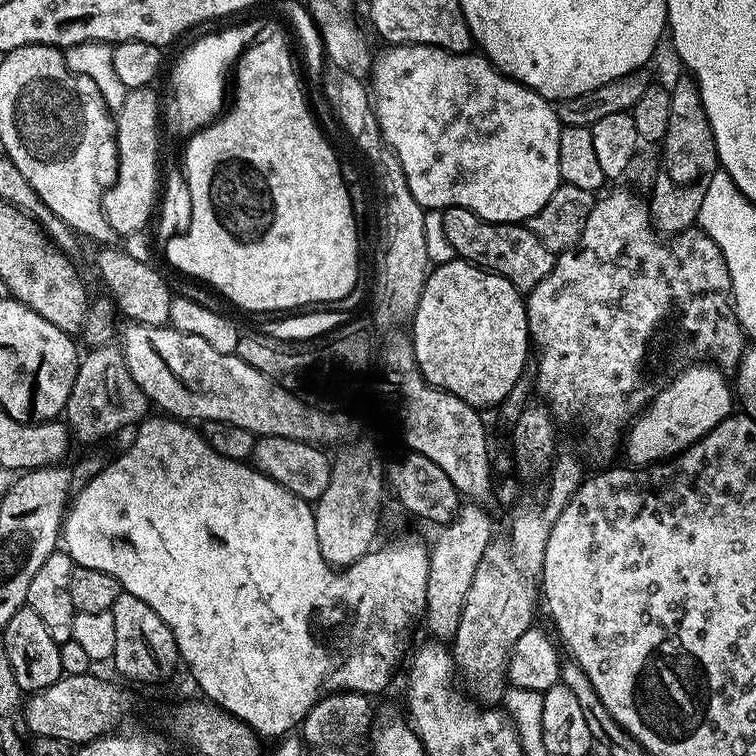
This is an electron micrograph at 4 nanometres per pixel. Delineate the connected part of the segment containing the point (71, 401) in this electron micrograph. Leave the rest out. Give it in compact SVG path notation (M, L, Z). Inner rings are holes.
M119 347L92 348L85 356L83 353L82 359L76 365L74 386L62 413L75 439L77 436L84 444L104 440L123 428L131 429L139 425L149 412L150 399L131 377L126 358Z

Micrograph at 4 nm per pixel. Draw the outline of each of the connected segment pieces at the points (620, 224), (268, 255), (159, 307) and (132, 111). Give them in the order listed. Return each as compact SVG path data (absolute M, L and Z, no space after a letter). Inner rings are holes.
M612 192L609 196L603 196L601 195L593 203L590 218L586 218L586 226L582 226L582 234L578 238L578 242L574 242L574 246L570 246L566 251L555 257L550 274L546 274L546 278L542 278L542 282L538 282L538 286L534 286L526 296L528 334L531 347L535 352L534 364L536 360L536 372L534 371L535 395L541 401L547 403L557 421L580 420L585 434L588 435L588 448L596 456L611 454L612 447L615 444L617 447L618 441L621 439L622 429L625 425L633 419L634 414L639 413L651 404L656 393L677 372L697 362L711 362L724 370L727 370L727 368L729 370L735 369L746 347L744 331L740 329L740 324L732 313L730 274L726 270L726 262L722 258L722 252L718 250L718 246L714 246L712 239L705 232L699 230L678 232L669 235L667 238L661 238L656 229L652 227L648 205L643 199L640 201L632 192Z
M268 34L261 35L255 43L249 45L243 53L240 55L240 59L237 60L234 67L234 78L236 74L236 97L231 97L230 103L227 105L226 111L217 116L214 121L205 125L203 128L196 130L187 137L188 145L184 148L184 162L182 161L182 169L185 178L185 182L188 183L190 192L190 218L189 222L183 230L177 232L176 236L169 238L169 240L163 245L164 256L177 268L180 272L185 272L188 276L193 276L196 280L205 280L212 288L217 288L226 299L232 304L237 304L240 308L245 308L245 313L251 312L268 312L271 314L277 314L277 312L284 312L287 308L292 310L298 310L302 306L306 306L310 302L323 302L331 299L346 298L352 291L358 288L356 279L360 276L360 240L356 237L356 224L358 224L358 217L352 213L352 196L348 192L348 184L343 181L342 174L340 173L341 161L336 160L336 152L328 145L326 137L320 133L320 128L316 125L316 120L312 117L312 112L308 109L308 100L304 97L304 88L300 85L300 76L296 73L296 64L292 61L292 52L288 49L288 44L280 36L268 36Z
M120 246L101 247L96 256L96 268L100 271L100 280L108 287L107 295L116 305L119 315L137 324L149 324L152 327L167 325L170 320L170 306L174 292L168 289L160 272L149 262L138 262L130 258Z
M155 87L130 88L122 106L115 113L115 139L117 144L117 178L112 188L106 190L103 211L108 223L116 231L117 237L125 238L136 232L143 233L148 227L148 219L153 219L152 207L158 204L158 185L162 180L162 161L160 162L160 100Z

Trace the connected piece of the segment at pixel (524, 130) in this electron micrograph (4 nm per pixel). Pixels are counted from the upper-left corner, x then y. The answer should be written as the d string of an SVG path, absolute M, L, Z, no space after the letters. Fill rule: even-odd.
M397 44L397 45L395 45L395 46L392 46L392 47L389 47L389 48L388 48L388 49L387 49L387 50L384 50L384 51L388 51L388 52L384 52L384 53L382 53L382 54L381 54L381 56L378 56L378 61L377 61L377 62L376 62L376 63L375 63L375 66L374 66L374 79L375 79L375 78L376 78L376 85L374 85L374 84L372 84L372 85L371 85L371 88L370 88L370 91L371 91L371 95L372 95L372 96L373 96L373 97L376 97L376 99L375 99L375 102L374 102L374 107L375 107L375 111L376 111L376 118L377 118L377 122L379 122L379 128L380 128L380 130L381 130L381 134L382 134L382 137L383 137L383 139L384 139L384 141L385 141L385 143L386 143L386 145L388 145L388 146L389 146L389 148L391 148L391 150L392 150L392 152L393 152L393 154L394 154L394 155L396 155L396 156L397 156L397 158L398 158L398 161L400 161L400 163L401 163L401 164L402 164L402 168L403 168L403 169L404 169L404 171L405 171L405 174L406 174L406 183L407 183L407 184L409 184L409 186L410 186L410 194L414 194L414 198L418 198L418 202L419 202L419 203L420 203L420 204L421 204L421 206L422 206L422 207L423 207L423 208L425 208L425 209L426 209L426 210L443 210L443 209L445 209L445 208L465 208L465 209L466 209L466 210L470 210L470 211L471 211L471 212L472 212L472 213L473 213L473 214L475 214L475 215L476 215L476 216L477 216L477 217L478 217L478 218L482 218L482 219L483 219L483 220L489 220L489 222L491 222L491 224L519 224L519 223L521 223L521 222L527 222L527 220L529 220L529 219L530 219L530 217L532 217L532 216L533 216L533 215L534 215L534 214L538 214L538 210L542 210L542 206L546 206L546 202L550 202L550 194L554 194L554 190L558 190L558 189L559 189L559 188L560 188L560 185L561 185L561 183L562 183L562 181L561 181L561 179L560 179L560 171L559 171L559 170L558 170L558 138L559 138L559 137L560 137L560 129L561 129L561 127L562 127L562 125L561 125L561 123L560 123L560 120L559 120L559 118L557 118L557 117L556 117L556 109L555 109L555 107L554 107L554 104L553 104L553 101L551 101L551 100L548 100L548 99L547 99L547 98L546 98L546 97L545 97L545 96L539 96L539 95L538 95L538 94L537 94L537 92L535 92L535 91L534 91L534 90L530 90L530 89L529 89L529 88L528 88L528 87L527 87L527 86L525 86L525 84L520 84L520 83L518 83L518 82L517 82L517 80L512 80L512 79L510 79L510 77L509 77L509 76L506 76L506 75L504 75L504 73L502 73L502 72L499 72L499 71L498 71L498 69L496 69L496 68L495 68L495 66L494 66L494 65L493 65L493 64L492 64L492 63L491 63L491 62L490 62L490 61L488 61L488 59L487 59L487 58L485 58L485 57L484 57L484 56L483 56L483 55L480 55L480 54L461 54L461 53L458 53L458 52L447 52L447 51L446 51L446 50L442 50L442 49L441 49L441 48L431 48L431 47L430 47L430 46L422 46L422 45L421 45L421 44ZM395 80L396 80L396 88L394 88L394 89L392 89L392 90L391 90L391 92L390 92L390 94L389 94L389 96L384 96L384 95L386 95L386 94L387 94L387 92L388 92L388 87L390 87L390 86L391 86L391 84L392 84L392 83L394 83L394 82L395 82Z

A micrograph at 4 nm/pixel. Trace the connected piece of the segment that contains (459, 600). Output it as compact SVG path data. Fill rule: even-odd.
M461 503L452 520L437 531L440 533L437 534L436 541L430 544L426 606L422 620L428 623L428 632L432 635L429 637L437 641L448 642L456 635L458 622L462 618L462 606L466 606L466 590L470 590L474 570L478 570L482 554L486 554L494 539L491 518L491 514L479 503Z

